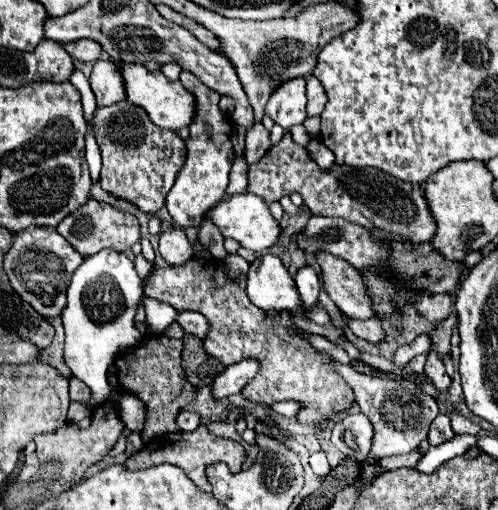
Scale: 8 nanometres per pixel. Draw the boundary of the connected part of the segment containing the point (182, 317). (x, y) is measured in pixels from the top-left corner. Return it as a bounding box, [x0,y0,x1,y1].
[177,312,208,339]

